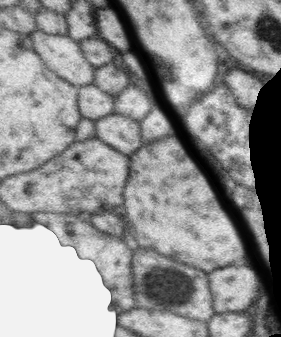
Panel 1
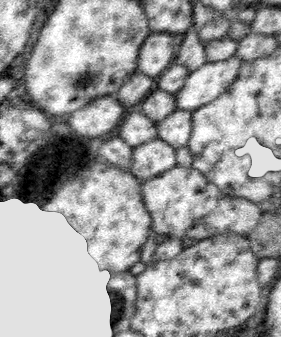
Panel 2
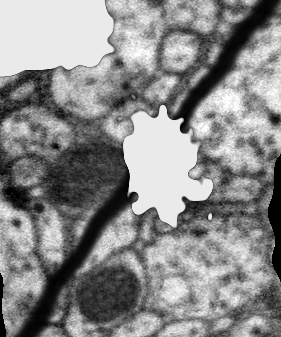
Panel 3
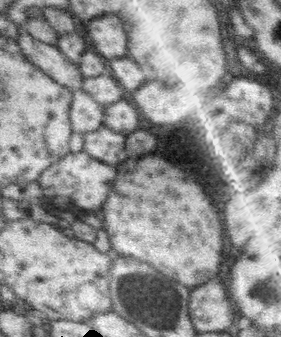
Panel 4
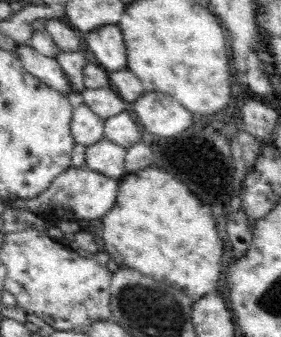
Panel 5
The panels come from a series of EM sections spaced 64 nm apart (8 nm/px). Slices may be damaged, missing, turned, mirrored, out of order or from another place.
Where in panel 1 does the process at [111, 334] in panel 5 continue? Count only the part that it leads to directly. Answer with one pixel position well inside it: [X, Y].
[157, 327]

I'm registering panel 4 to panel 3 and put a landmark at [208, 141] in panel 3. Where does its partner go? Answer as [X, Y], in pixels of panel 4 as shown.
[49, 149]

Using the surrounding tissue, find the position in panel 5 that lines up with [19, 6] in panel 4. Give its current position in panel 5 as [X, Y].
[22, 19]

